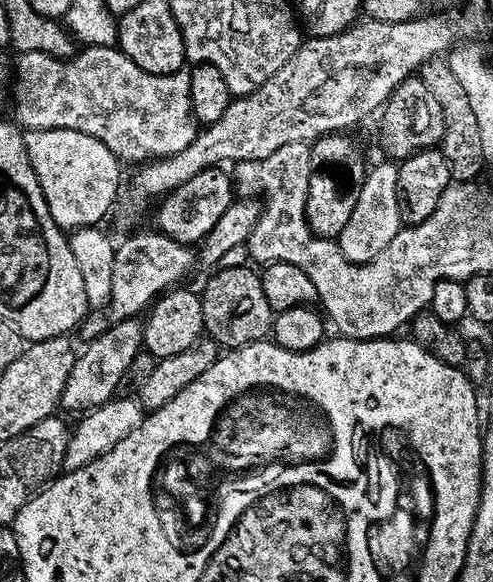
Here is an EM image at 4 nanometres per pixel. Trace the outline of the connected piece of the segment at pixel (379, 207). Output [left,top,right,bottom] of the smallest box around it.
[340,161,404,264]

